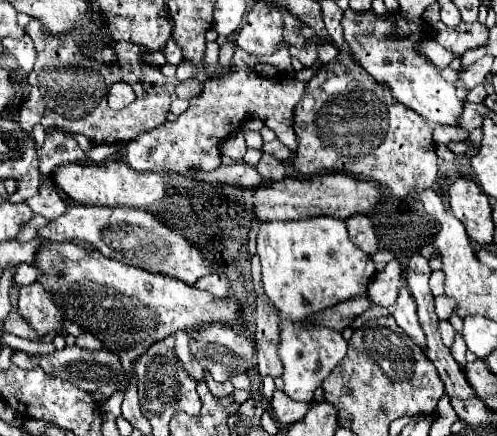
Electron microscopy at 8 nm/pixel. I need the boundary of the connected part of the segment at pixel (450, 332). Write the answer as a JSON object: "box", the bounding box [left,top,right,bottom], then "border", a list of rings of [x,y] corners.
{"box":[438,320,455,348],"border":[[[440,320],[438,327],[442,342],[446,347],[450,348],[453,344],[453,338],[455,335],[454,328],[452,327],[449,321],[445,321],[445,320]]]}

